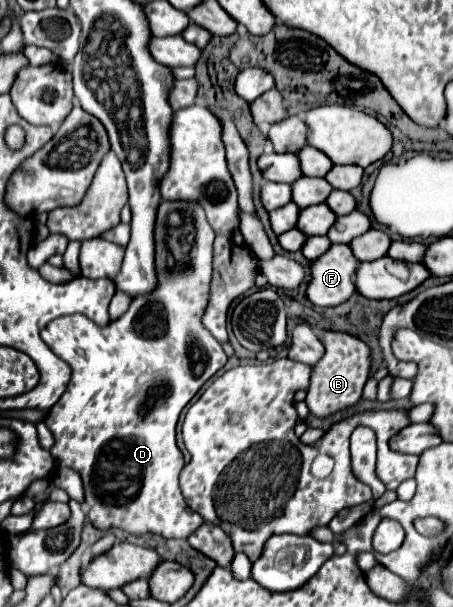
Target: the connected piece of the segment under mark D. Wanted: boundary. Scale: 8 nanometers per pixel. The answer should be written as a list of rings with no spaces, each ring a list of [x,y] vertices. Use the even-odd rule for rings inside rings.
[[[162,200],[154,228],[158,288],[146,296],[132,298],[126,314],[102,328],[86,316],[62,316],[52,320],[40,332],[46,346],[72,368],[72,380],[66,392],[46,416],[46,426],[56,440],[50,452],[58,468],[68,466],[80,472],[86,490],[88,520],[100,530],[118,526],[130,534],[154,532],[164,538],[188,538],[200,524],[204,524],[202,516],[188,508],[180,492],[178,476],[184,468],[184,456],[178,450],[174,436],[182,408],[228,360],[222,344],[202,328],[202,312],[206,310],[210,294],[212,244],[214,230],[202,212],[202,206],[186,200]],[[182,250],[190,252],[190,268],[186,270],[176,268],[176,258],[180,258]]]

